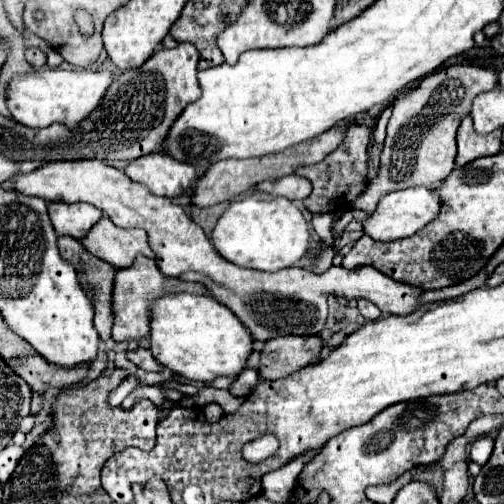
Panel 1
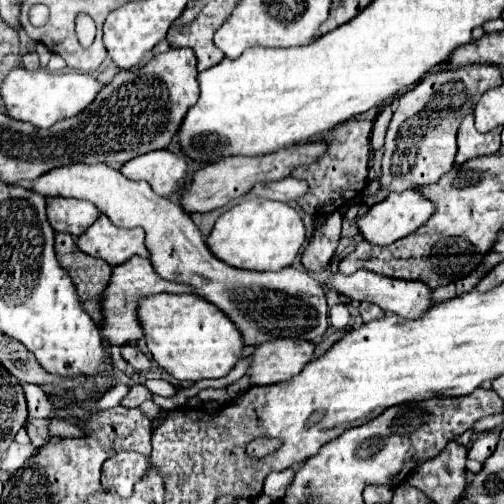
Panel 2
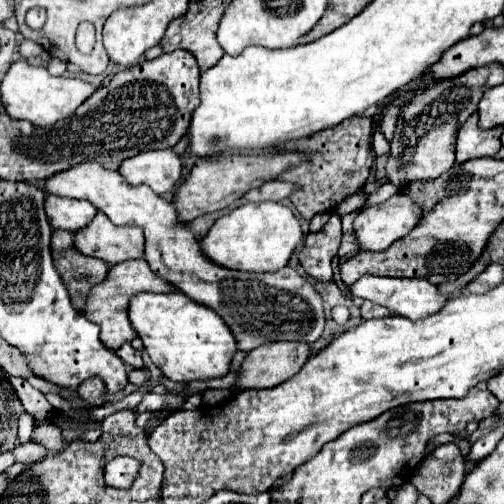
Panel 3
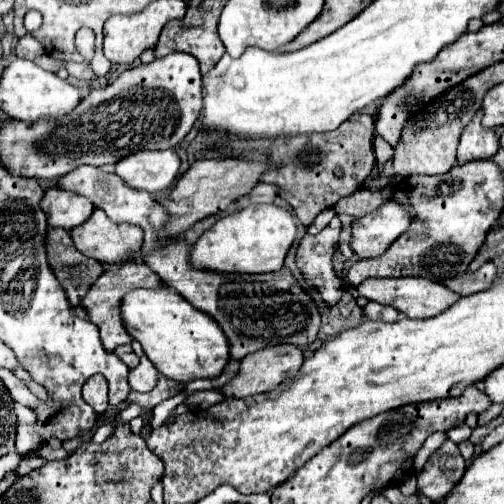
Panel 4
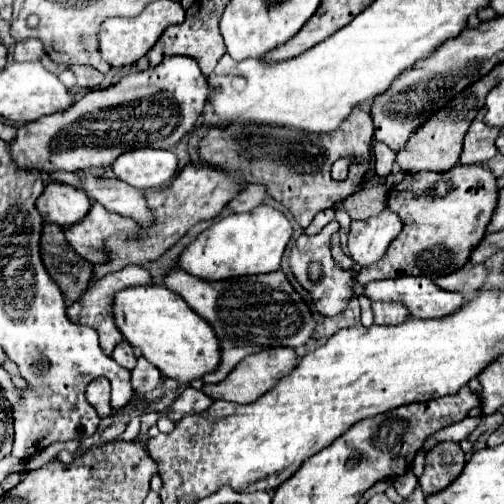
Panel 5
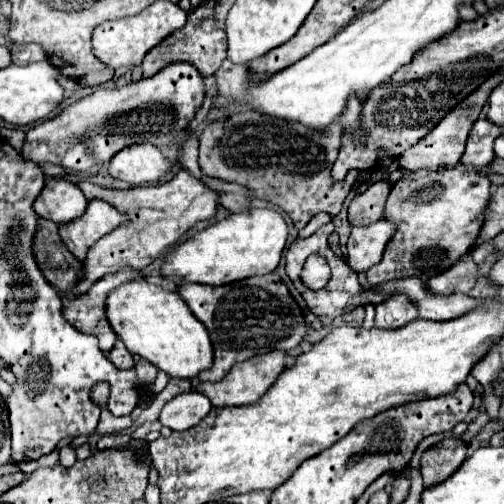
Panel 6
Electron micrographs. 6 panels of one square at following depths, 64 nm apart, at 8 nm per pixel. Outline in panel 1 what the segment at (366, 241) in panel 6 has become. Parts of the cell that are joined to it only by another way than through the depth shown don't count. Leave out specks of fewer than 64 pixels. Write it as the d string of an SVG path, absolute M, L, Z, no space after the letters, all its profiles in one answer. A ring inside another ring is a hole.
M424 186L396 190L396 192L386 194L378 202L378 208L362 222L362 228L376 242L392 242L392 240L400 240L400 238L408 238L408 236L416 234L430 220L434 220L438 216L438 212L440 212L440 198L434 190L424 188Z

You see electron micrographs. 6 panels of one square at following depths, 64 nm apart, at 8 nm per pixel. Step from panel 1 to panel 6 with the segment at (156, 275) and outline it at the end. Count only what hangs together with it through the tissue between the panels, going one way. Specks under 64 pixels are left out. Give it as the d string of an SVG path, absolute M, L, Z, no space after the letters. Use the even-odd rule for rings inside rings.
M126 268L116 272L116 274L104 276L84 296L78 296L78 298L74 298L74 300L70 300L62 306L64 318L74 328L78 328L80 332L94 334L100 340L100 350L110 352L118 338L116 338L116 334L112 332L112 328L106 320L106 306L104 306L106 294L112 288L116 288L124 282L130 282L134 278L138 278L138 272L136 270L126 270Z

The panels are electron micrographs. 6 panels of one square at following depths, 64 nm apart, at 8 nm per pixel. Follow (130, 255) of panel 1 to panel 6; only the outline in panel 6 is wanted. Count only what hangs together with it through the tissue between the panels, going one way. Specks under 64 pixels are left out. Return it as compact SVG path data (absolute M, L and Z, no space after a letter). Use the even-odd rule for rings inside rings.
M90 200L86 206L86 212L66 224L60 224L60 238L66 244L66 248L78 258L84 260L86 252L94 242L98 242L102 236L124 224L126 218L102 200Z

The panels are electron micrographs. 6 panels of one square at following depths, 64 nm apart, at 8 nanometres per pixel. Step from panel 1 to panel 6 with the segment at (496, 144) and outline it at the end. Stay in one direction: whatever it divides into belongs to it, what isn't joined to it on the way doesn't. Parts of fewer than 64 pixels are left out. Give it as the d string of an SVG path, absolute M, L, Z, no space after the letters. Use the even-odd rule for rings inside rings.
M482 110L480 118L476 120L476 124L470 130L470 136L468 136L468 142L466 142L466 152L464 152L460 162L464 166L472 166L472 168L488 166L494 160L492 144L500 134L502 134L500 126L488 122L486 110Z

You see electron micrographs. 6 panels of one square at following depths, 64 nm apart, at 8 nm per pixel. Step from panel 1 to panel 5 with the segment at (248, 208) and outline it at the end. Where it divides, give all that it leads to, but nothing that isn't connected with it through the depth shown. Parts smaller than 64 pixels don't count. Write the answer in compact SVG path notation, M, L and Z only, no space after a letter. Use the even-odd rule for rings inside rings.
M256 206L252 212L230 214L206 228L178 256L178 266L202 280L226 280L248 274L266 274L280 268L282 254L292 236L288 218L272 206Z

